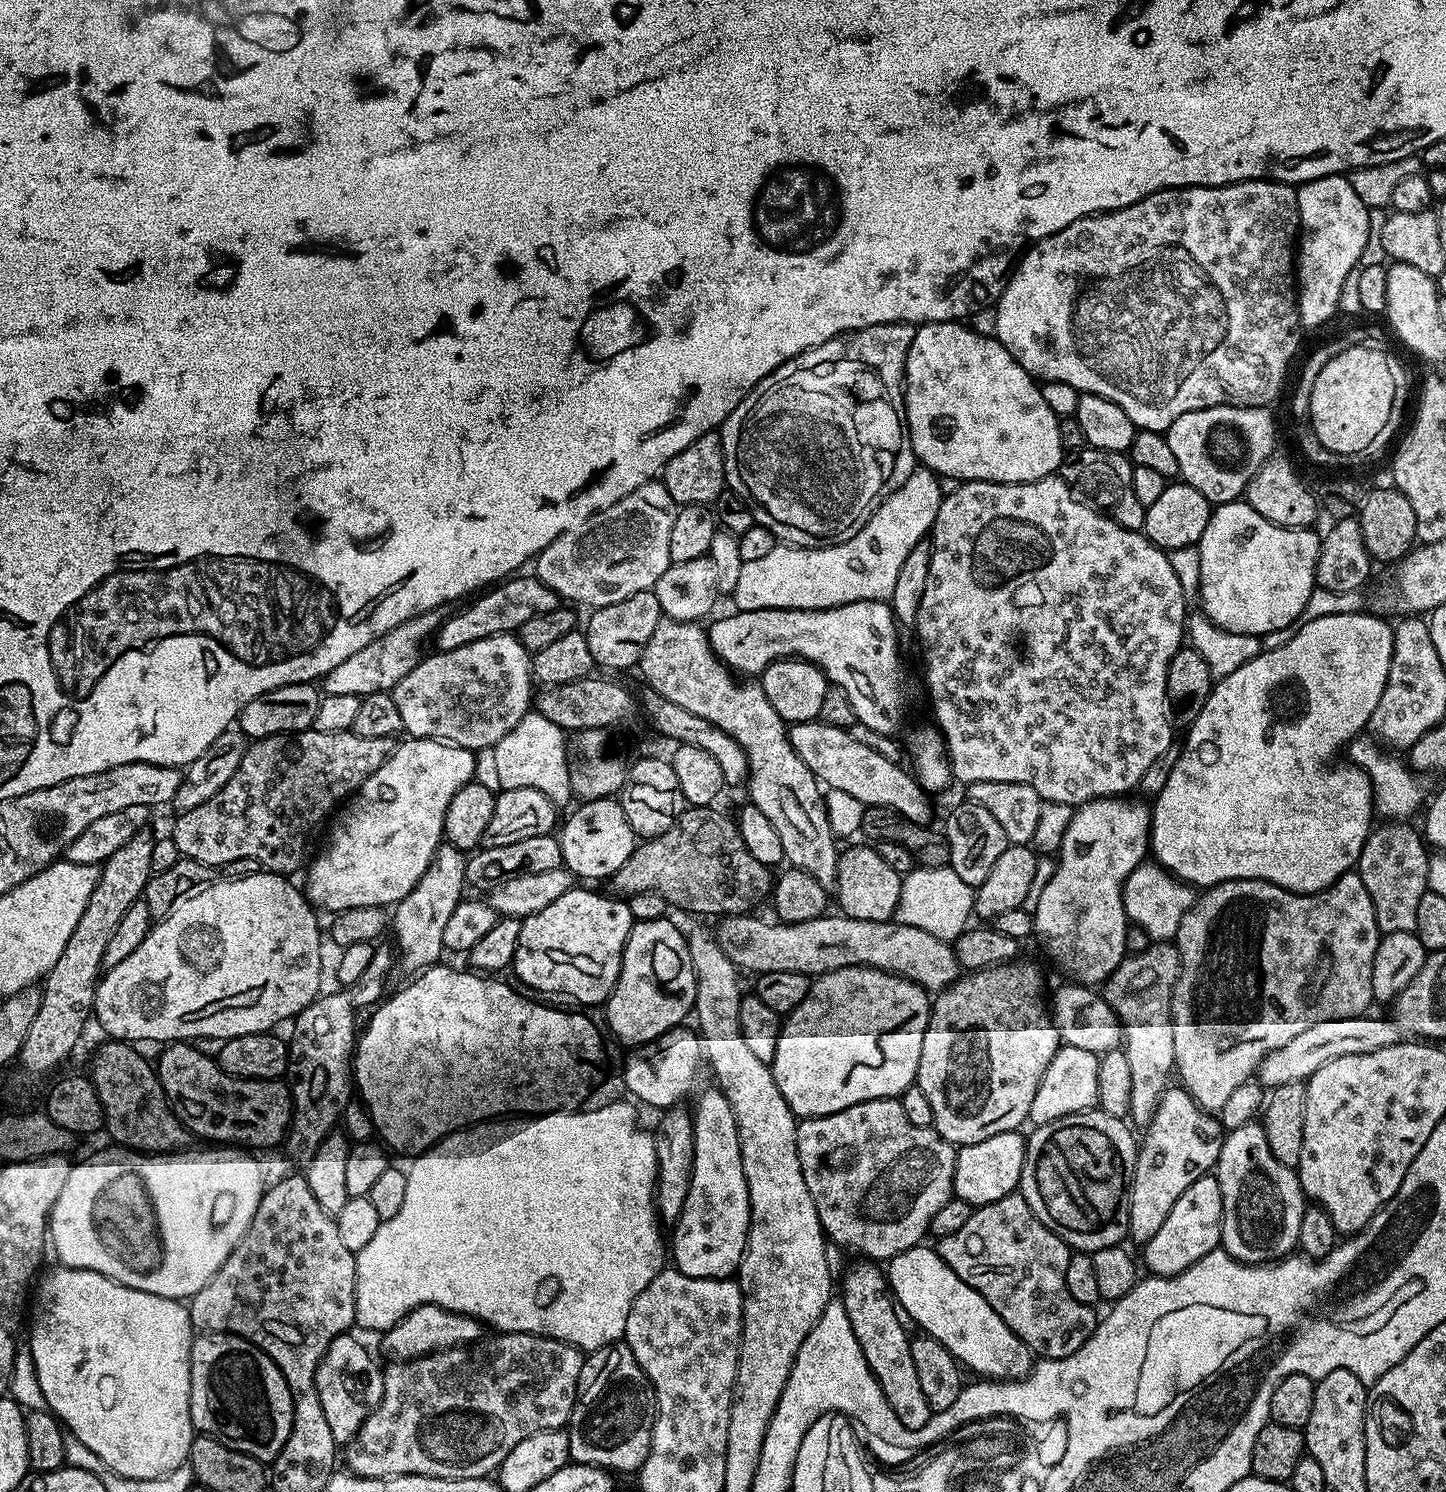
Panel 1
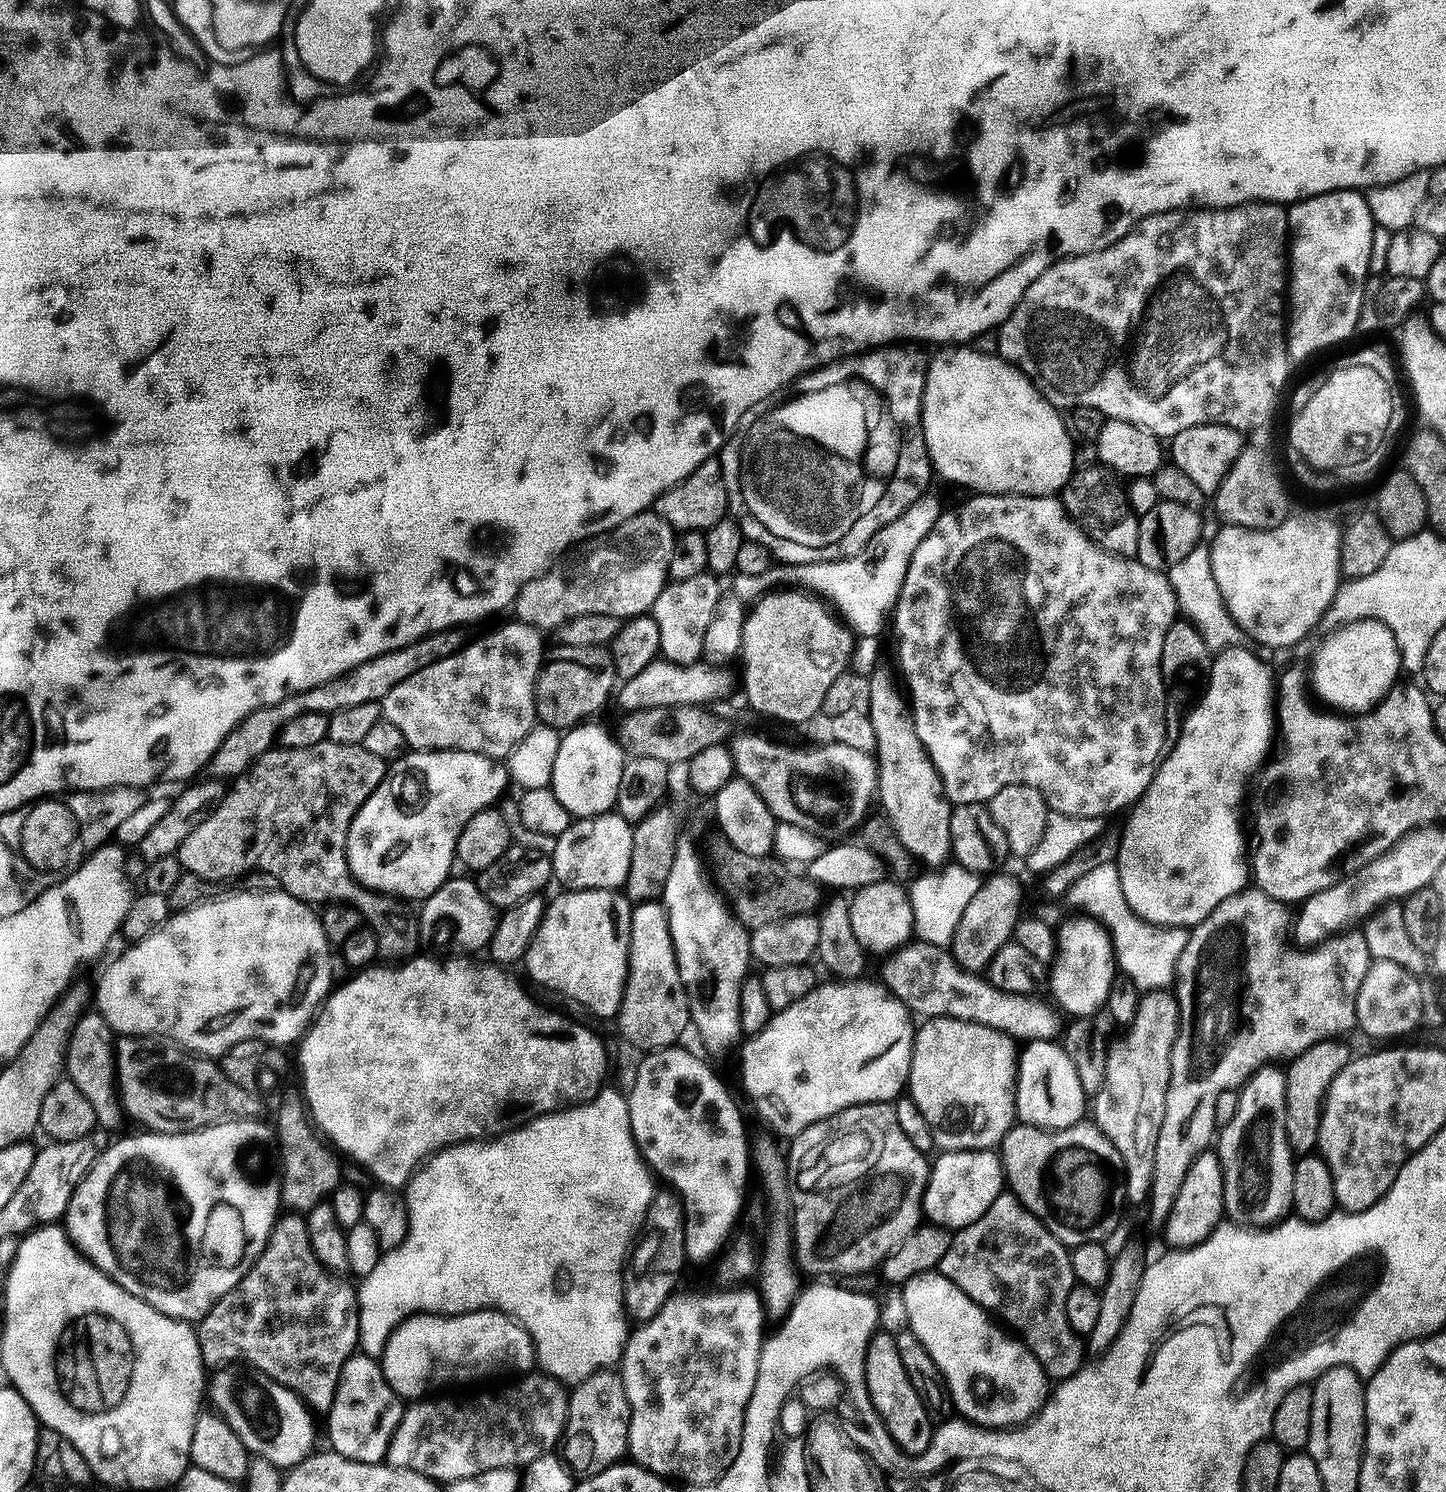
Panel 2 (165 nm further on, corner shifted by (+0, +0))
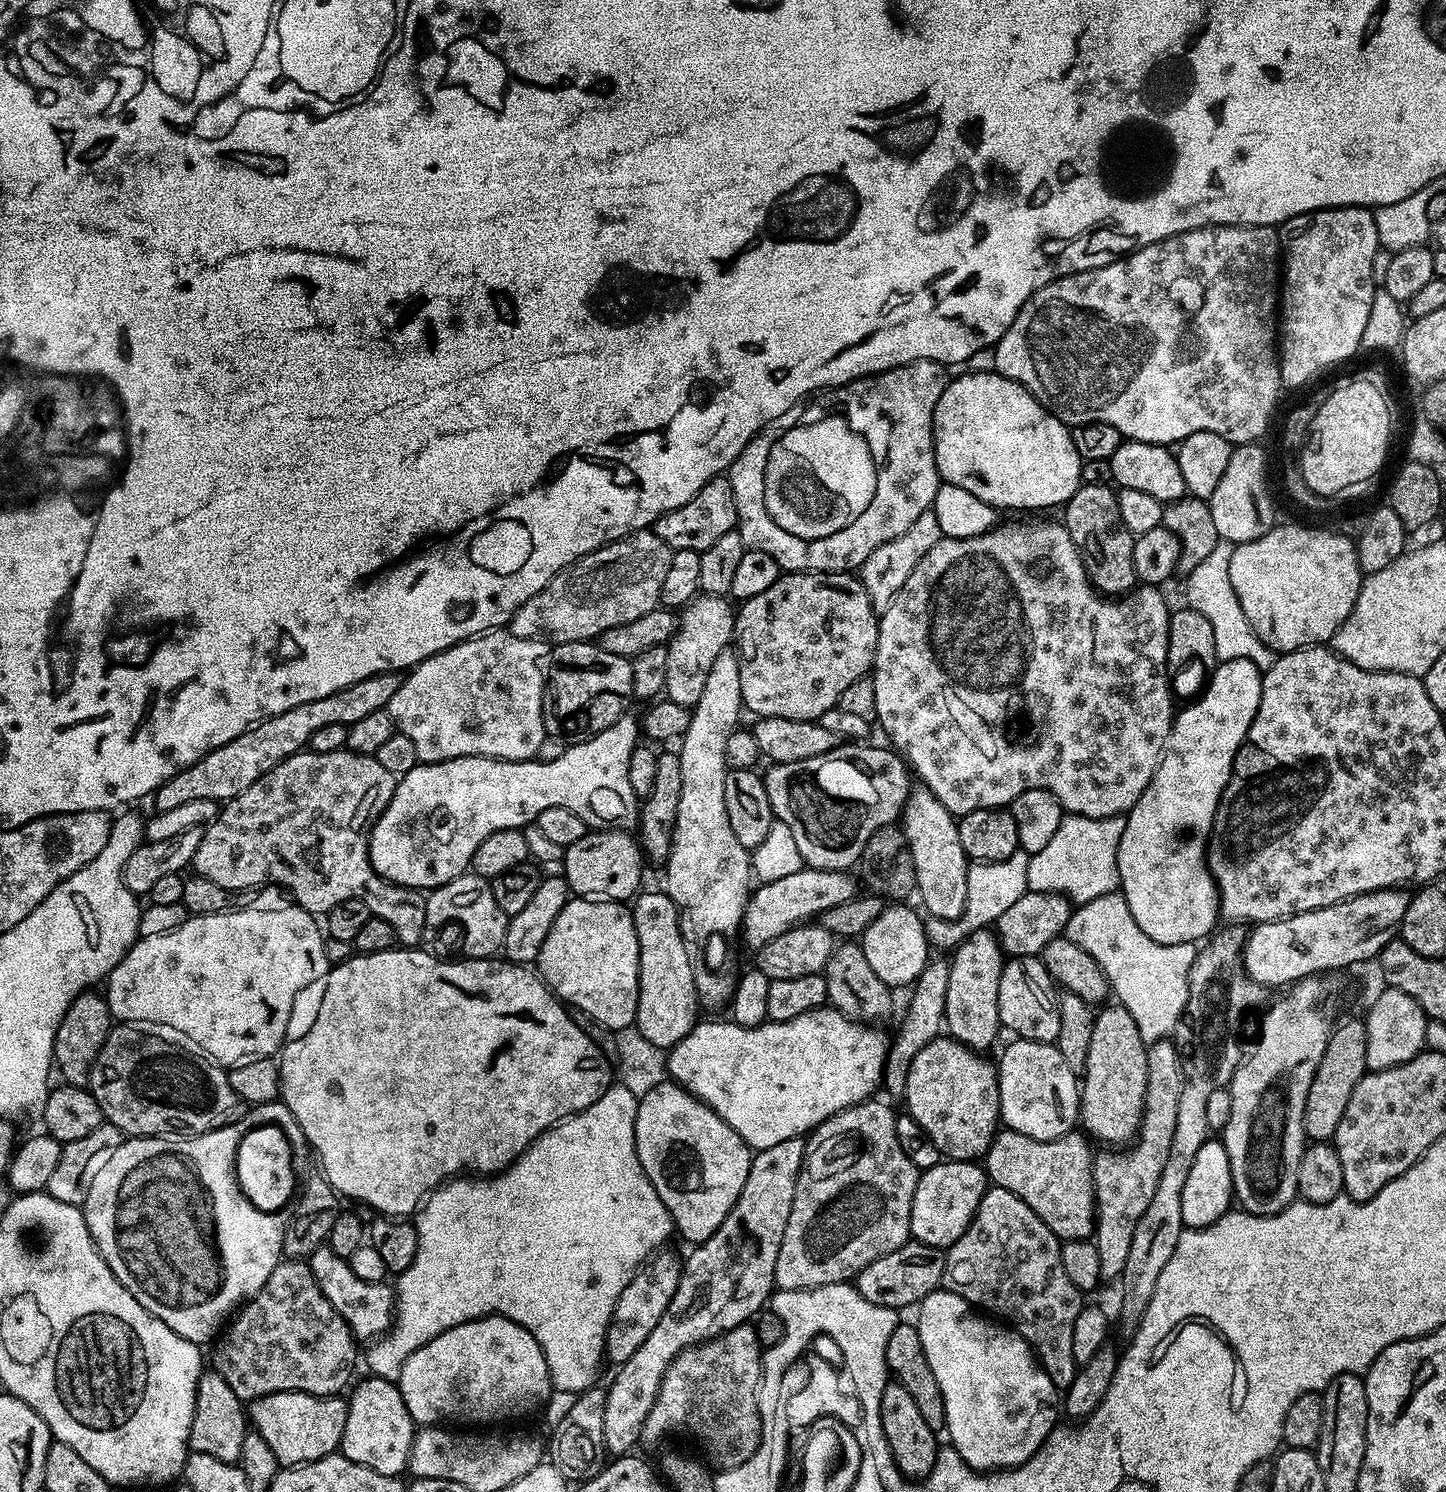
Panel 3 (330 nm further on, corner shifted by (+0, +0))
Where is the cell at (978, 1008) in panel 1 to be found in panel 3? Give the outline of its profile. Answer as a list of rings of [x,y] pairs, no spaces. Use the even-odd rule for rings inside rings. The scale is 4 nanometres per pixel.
[[[940,1034],[936,1039],[929,1042],[928,1045],[923,1046],[918,1054],[914,1056],[914,1060],[910,1062],[909,1076],[906,1078],[905,1092],[903,1094],[903,1103],[908,1103],[906,1108],[907,1115],[914,1118],[914,1122],[918,1122],[918,1126],[922,1126],[922,1130],[926,1130],[926,1134],[930,1138],[930,1142],[934,1142],[934,1146],[938,1146],[941,1157],[949,1160],[971,1160],[973,1162],[979,1161],[981,1157],[987,1153],[988,1147],[991,1146],[992,1140],[998,1131],[998,1125],[1001,1123],[1000,1119],[1000,1077],[998,1075],[998,1068],[995,1063],[992,1064],[988,1060],[983,1060],[979,1051],[967,1048],[965,1044],[960,1044],[957,1040],[949,1038],[947,1035]]]

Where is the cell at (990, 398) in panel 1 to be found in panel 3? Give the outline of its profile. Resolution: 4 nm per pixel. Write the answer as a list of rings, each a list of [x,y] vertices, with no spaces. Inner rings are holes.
[[[995,370],[989,372],[968,372],[965,376],[949,379],[942,398],[938,398],[936,413],[932,419],[932,439],[936,442],[936,469],[940,472],[941,481],[945,484],[962,486],[962,490],[970,490],[974,498],[982,498],[991,508],[1052,508],[1067,504],[1068,499],[1080,489],[1080,465],[1082,463],[1078,450],[1074,450],[1074,442],[1069,425],[1059,420],[1055,414],[1040,405],[1021,384],[1010,378],[1001,376]]]

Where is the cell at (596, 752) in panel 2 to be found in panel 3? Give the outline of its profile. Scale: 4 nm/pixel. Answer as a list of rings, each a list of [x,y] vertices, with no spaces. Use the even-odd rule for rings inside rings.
[[[625,714],[616,719],[616,723],[610,725],[606,730],[588,737],[586,740],[572,742],[567,745],[562,754],[562,758],[553,760],[541,760],[533,758],[531,760],[490,760],[487,756],[459,756],[453,760],[443,760],[440,764],[417,764],[414,770],[410,770],[405,776],[399,777],[396,782],[396,789],[392,795],[392,800],[386,806],[386,810],[376,819],[376,825],[368,837],[368,857],[374,866],[374,870],[382,878],[386,878],[392,884],[400,884],[403,888],[415,888],[417,890],[431,890],[441,888],[446,882],[454,878],[465,875],[469,871],[474,850],[490,838],[492,832],[506,830],[507,828],[527,829],[550,806],[566,806],[566,810],[574,810],[582,822],[588,824],[592,830],[632,830],[638,824],[638,798],[630,786],[630,754],[638,747],[638,740],[642,732],[642,724],[639,719],[636,720],[632,714]]]

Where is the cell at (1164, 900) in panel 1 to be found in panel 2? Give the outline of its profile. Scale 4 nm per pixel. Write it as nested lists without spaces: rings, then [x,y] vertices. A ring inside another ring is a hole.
[[[1115,863],[1094,865],[1078,881],[1080,884],[1074,881],[1069,886],[1066,898],[1078,907],[1075,909],[1082,909],[1093,919],[1102,921],[1108,935],[1112,937],[1112,950],[1116,954],[1119,971],[1140,990],[1162,990],[1171,985],[1176,974],[1176,963],[1188,941],[1189,929],[1167,928],[1139,916],[1122,892],[1122,882]]]

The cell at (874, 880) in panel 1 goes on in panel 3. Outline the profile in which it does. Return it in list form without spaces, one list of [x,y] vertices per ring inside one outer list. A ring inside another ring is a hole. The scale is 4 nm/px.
[[[904,902],[889,903],[882,910],[882,914],[878,914],[878,918],[874,918],[874,922],[870,922],[870,926],[864,931],[862,947],[866,962],[870,962],[874,974],[878,974],[878,978],[882,978],[882,982],[887,984],[889,989],[897,990],[896,988],[902,987],[903,984],[914,985],[929,964],[930,941],[925,921],[920,921],[921,913],[917,912],[907,908]]]

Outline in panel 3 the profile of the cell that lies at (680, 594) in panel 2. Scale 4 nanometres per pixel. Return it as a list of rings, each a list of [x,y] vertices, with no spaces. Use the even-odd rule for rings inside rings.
[[[700,594],[689,604],[685,604],[679,613],[676,634],[666,645],[668,653],[664,687],[667,699],[678,702],[678,706],[690,710],[696,705],[698,698],[702,698],[710,666],[714,666],[714,658],[718,658],[718,654],[722,654],[722,650],[733,643],[736,612],[731,606],[733,607],[723,596]]]

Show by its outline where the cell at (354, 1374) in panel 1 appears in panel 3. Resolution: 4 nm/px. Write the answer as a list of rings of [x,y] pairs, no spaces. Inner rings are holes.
[[[369,1375],[347,1397],[346,1426],[340,1439],[339,1451],[350,1462],[366,1466],[383,1476],[401,1475],[408,1467],[408,1455],[412,1449],[414,1425],[402,1402],[399,1387],[393,1381]]]

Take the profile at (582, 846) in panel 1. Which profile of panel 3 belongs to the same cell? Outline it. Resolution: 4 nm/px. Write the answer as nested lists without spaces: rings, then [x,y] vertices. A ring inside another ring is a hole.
[[[589,830],[585,836],[578,838],[578,842],[574,842],[569,848],[564,849],[562,875],[567,880],[569,889],[577,897],[628,902],[641,891],[640,875],[643,874],[644,867],[646,867],[646,861],[635,835],[624,830]]]

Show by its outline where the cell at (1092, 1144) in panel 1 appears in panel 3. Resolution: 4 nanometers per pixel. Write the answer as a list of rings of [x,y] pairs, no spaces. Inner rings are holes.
[[[1000,1130],[988,1147],[982,1164],[987,1179],[995,1187],[1010,1190],[1010,1194],[1022,1198],[1022,1202],[1026,1202],[1026,1206],[1030,1206],[1030,1210],[1034,1210],[1034,1214],[1038,1214],[1038,1218],[1042,1218],[1044,1225],[1061,1241],[1086,1240],[1096,1231],[1096,1191],[1092,1181],[1094,1152],[1088,1149],[1088,1144],[1089,1137],[1076,1130],[1056,1140],[1035,1140],[1026,1138],[1026,1134]]]

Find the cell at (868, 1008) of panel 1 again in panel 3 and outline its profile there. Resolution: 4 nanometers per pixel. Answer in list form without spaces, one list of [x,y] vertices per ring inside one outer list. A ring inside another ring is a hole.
[[[831,1006],[815,1008],[806,1014],[798,1014],[798,1018],[790,1018],[786,1022],[778,1022],[777,1024],[765,1022],[756,1028],[743,1028],[731,1022],[725,1022],[725,1024],[700,1022],[690,1030],[690,1034],[686,1034],[686,1038],[682,1038],[682,1042],[678,1042],[667,1053],[667,1075],[680,1087],[685,1088],[691,1096],[696,1096],[702,1103],[710,1105],[748,1143],[749,1148],[759,1150],[766,1146],[775,1146],[778,1142],[786,1142],[786,1138],[811,1133],[821,1122],[829,1120],[831,1116],[845,1112],[846,1109],[854,1107],[855,1104],[865,1103],[875,1093],[872,1091],[876,1087],[877,1089],[881,1087],[890,1040],[888,1036],[884,1037],[876,1028],[879,1027],[869,1026],[859,1020],[852,1020]]]

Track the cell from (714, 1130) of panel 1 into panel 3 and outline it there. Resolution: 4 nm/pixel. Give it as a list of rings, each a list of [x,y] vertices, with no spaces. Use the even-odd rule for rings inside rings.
[[[675,1082],[660,1083],[638,1100],[636,1153],[642,1162],[642,1170],[646,1170],[654,1190],[658,1190],[658,1198],[662,1198],[672,1215],[675,1231],[681,1232],[692,1246],[710,1239],[718,1226],[726,1222],[726,1214],[730,1214],[734,1202],[738,1202],[738,1194],[742,1194],[742,1186],[746,1186],[746,1174],[750,1174],[754,1155],[748,1143],[710,1105],[691,1096]]]

